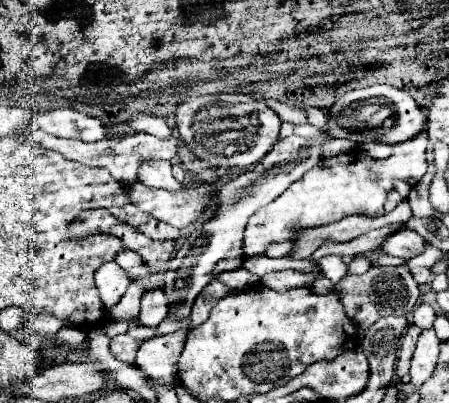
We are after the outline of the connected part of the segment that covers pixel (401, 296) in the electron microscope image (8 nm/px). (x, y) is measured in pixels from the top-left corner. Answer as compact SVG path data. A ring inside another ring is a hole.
M404 265L370 267L364 275L346 275L336 283L334 291L338 293L348 319L352 319L354 325L362 331L368 329L370 325L374 325L380 317L410 313L418 305L418 297L420 297L418 283L410 275L408 267L404 267Z

